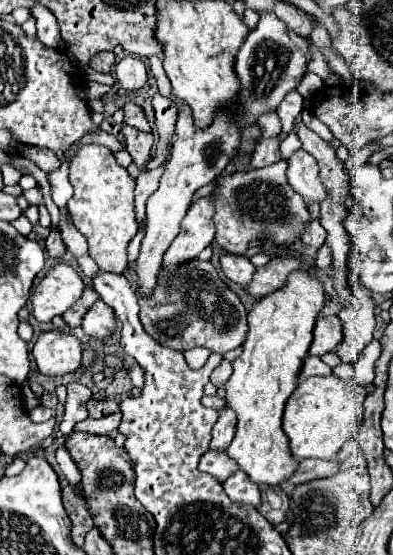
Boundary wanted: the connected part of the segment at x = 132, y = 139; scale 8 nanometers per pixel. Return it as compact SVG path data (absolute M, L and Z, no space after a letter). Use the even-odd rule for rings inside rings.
M122 123L122 133L126 137L126 149L132 155L134 163L144 169L146 161L150 159L150 151L152 151L152 143L154 143L154 135L152 133L144 133L138 131L126 123Z

